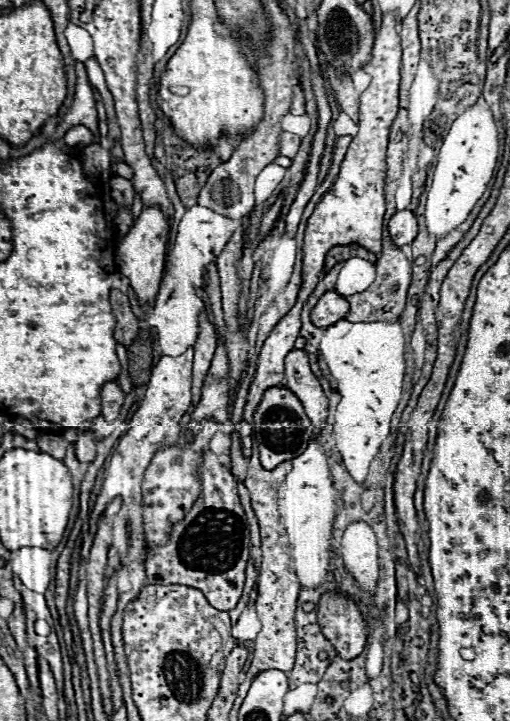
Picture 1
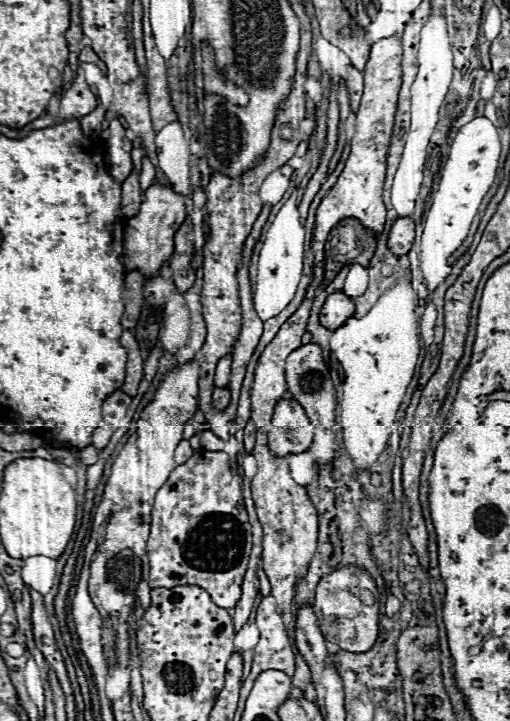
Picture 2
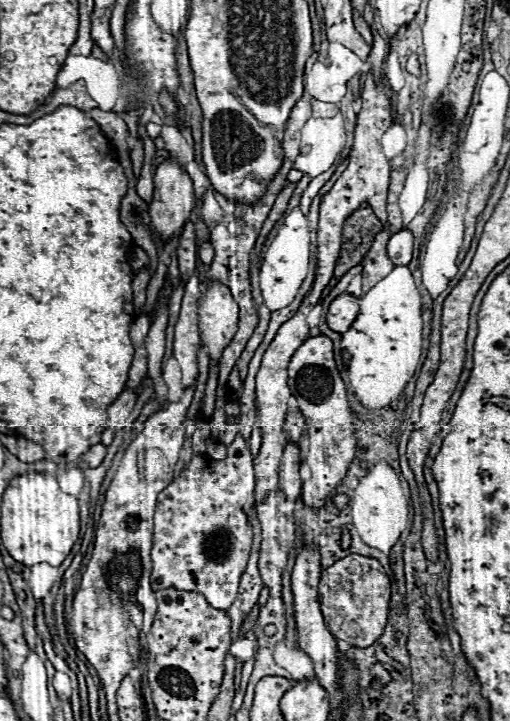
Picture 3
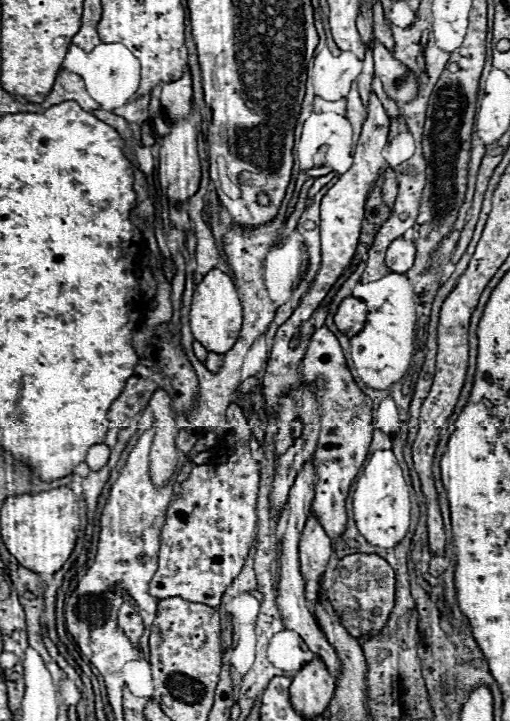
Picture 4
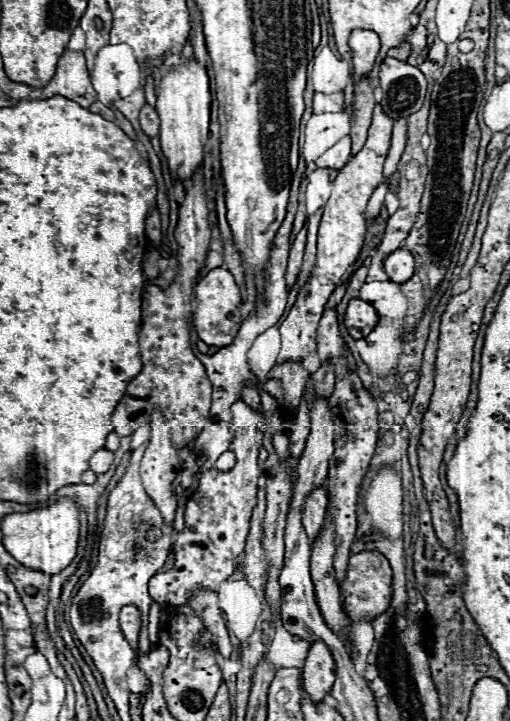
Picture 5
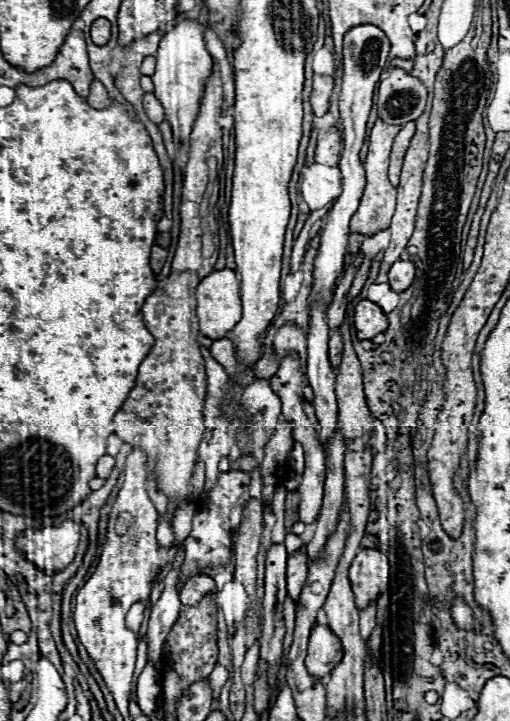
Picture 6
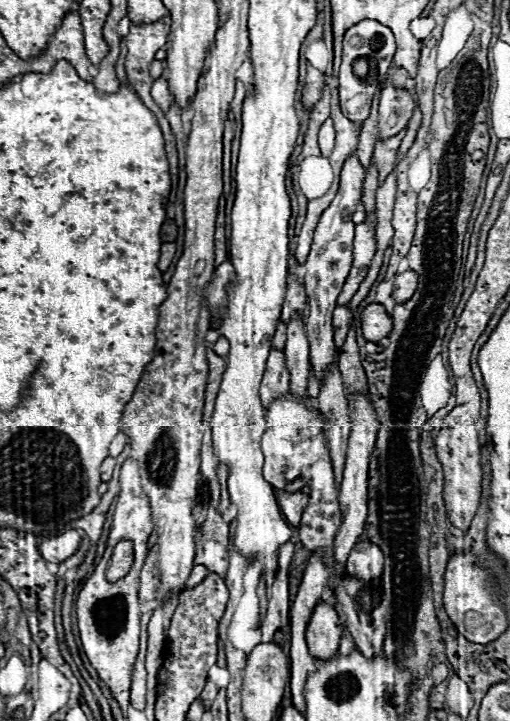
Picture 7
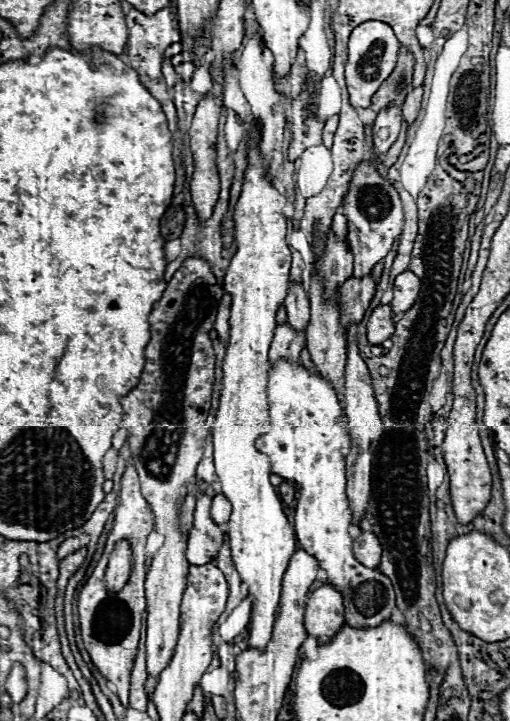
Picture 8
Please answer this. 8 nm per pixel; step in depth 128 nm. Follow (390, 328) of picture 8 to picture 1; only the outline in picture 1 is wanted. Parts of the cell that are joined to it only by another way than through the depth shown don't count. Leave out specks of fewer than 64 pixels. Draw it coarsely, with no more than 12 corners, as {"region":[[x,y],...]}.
{"region":[[330,290],[310,312],[310,320],[318,328],[348,314],[348,302]]}

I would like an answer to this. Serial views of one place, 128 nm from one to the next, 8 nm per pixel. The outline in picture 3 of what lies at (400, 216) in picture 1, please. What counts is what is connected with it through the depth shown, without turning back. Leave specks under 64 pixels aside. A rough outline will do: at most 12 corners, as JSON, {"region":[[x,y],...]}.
{"region":[[402,228],[388,240],[396,266],[412,258],[412,232]]}

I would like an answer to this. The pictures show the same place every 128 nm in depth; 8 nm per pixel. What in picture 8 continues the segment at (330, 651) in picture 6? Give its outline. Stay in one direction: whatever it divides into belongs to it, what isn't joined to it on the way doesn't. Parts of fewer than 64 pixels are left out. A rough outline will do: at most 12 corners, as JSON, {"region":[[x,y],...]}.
{"region":[[326,582],[312,590],[304,626],[328,644],[344,626],[340,592]]}

